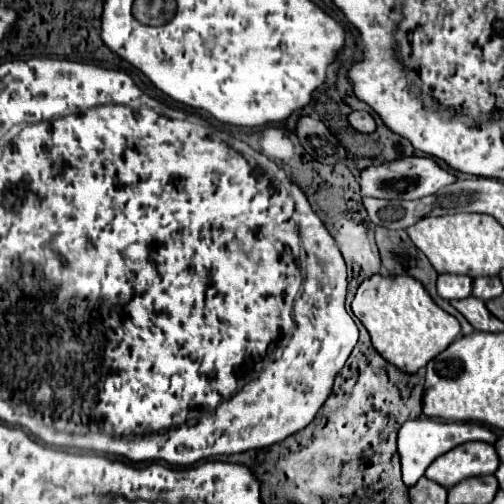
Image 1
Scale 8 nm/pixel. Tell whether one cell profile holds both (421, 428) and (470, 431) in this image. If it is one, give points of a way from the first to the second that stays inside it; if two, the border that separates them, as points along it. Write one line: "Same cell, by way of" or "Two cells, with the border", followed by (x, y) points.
Same cell, by way of (445, 428)

